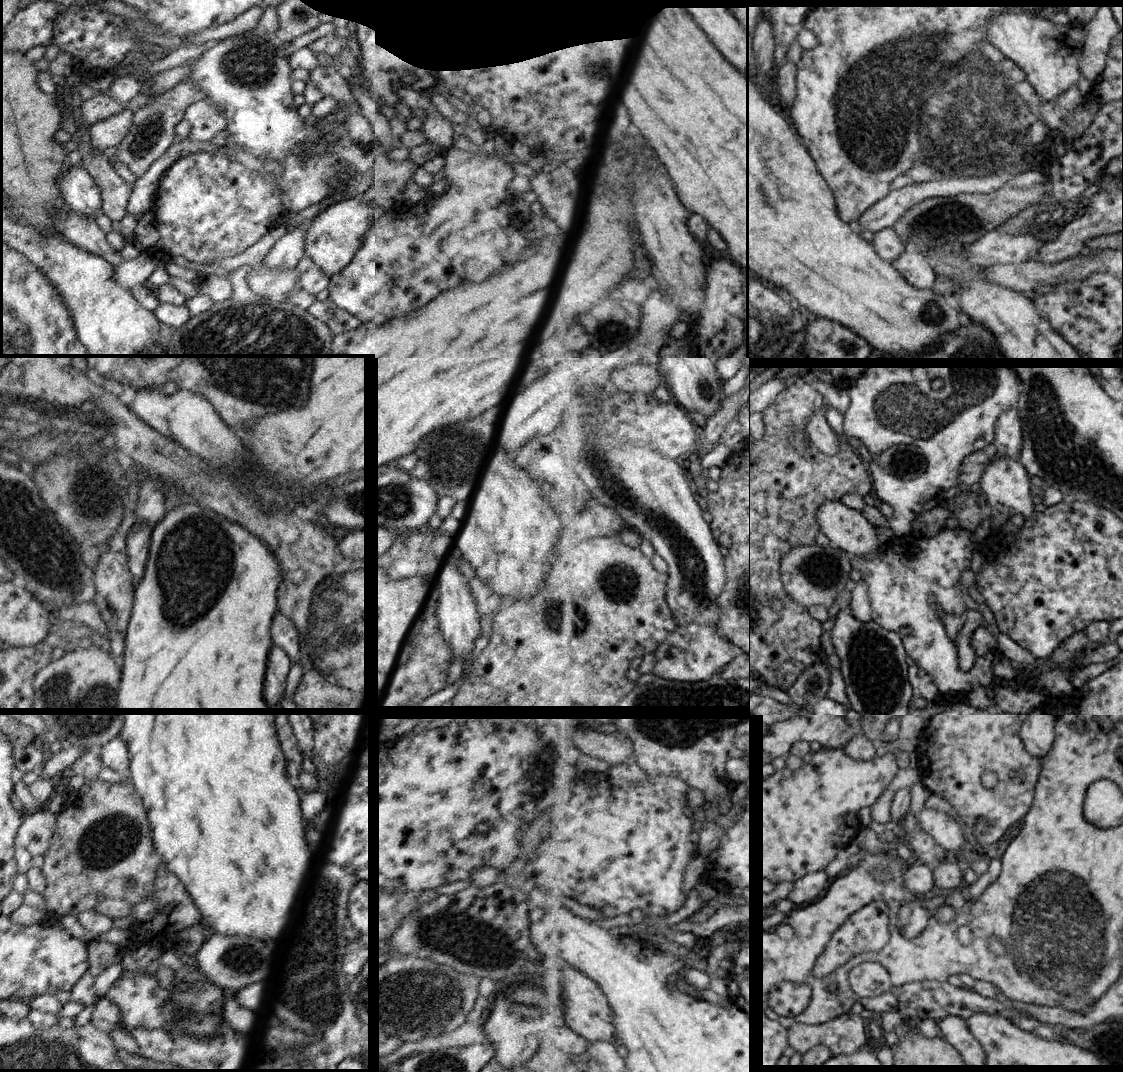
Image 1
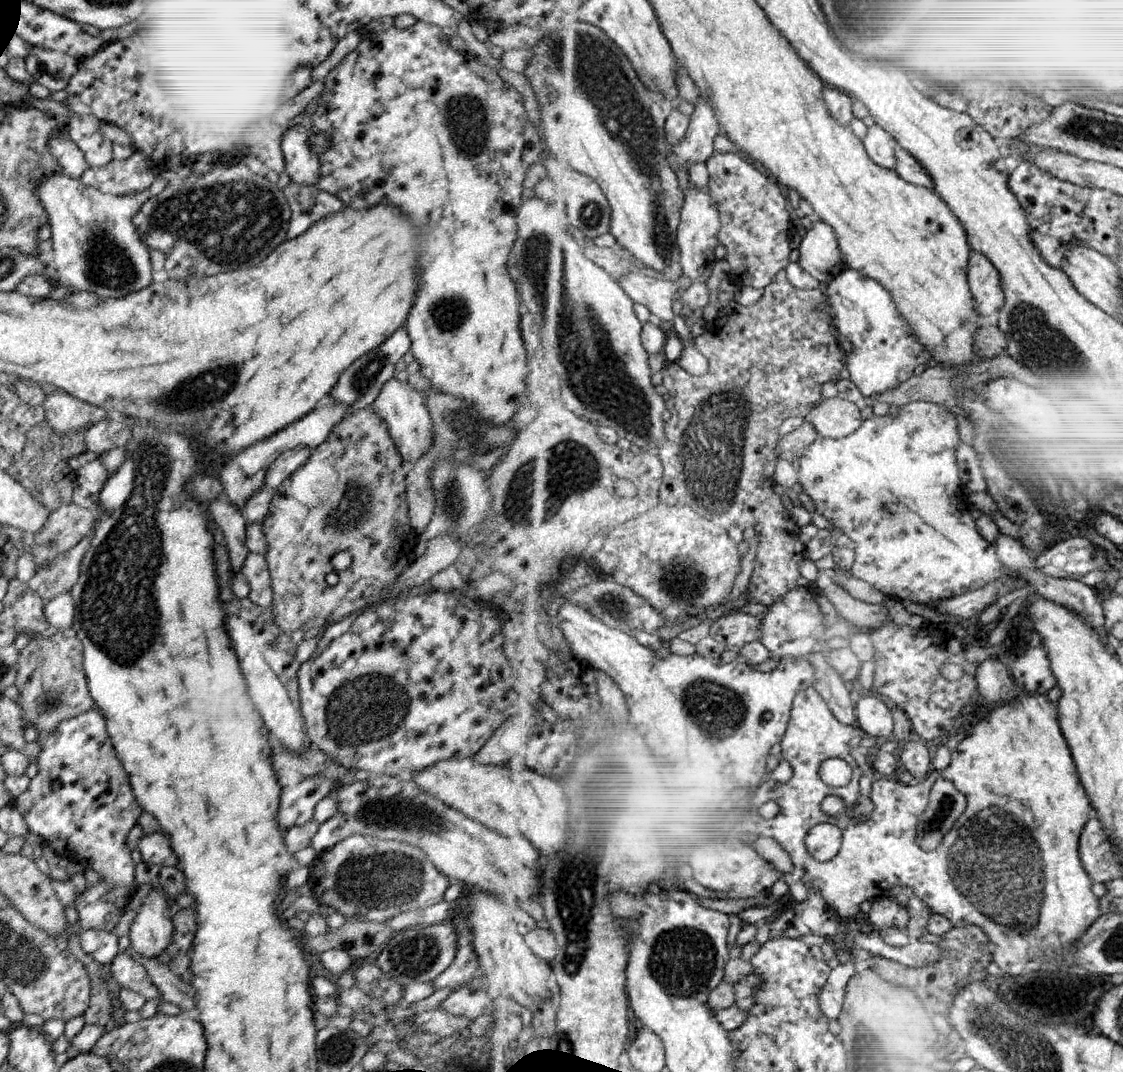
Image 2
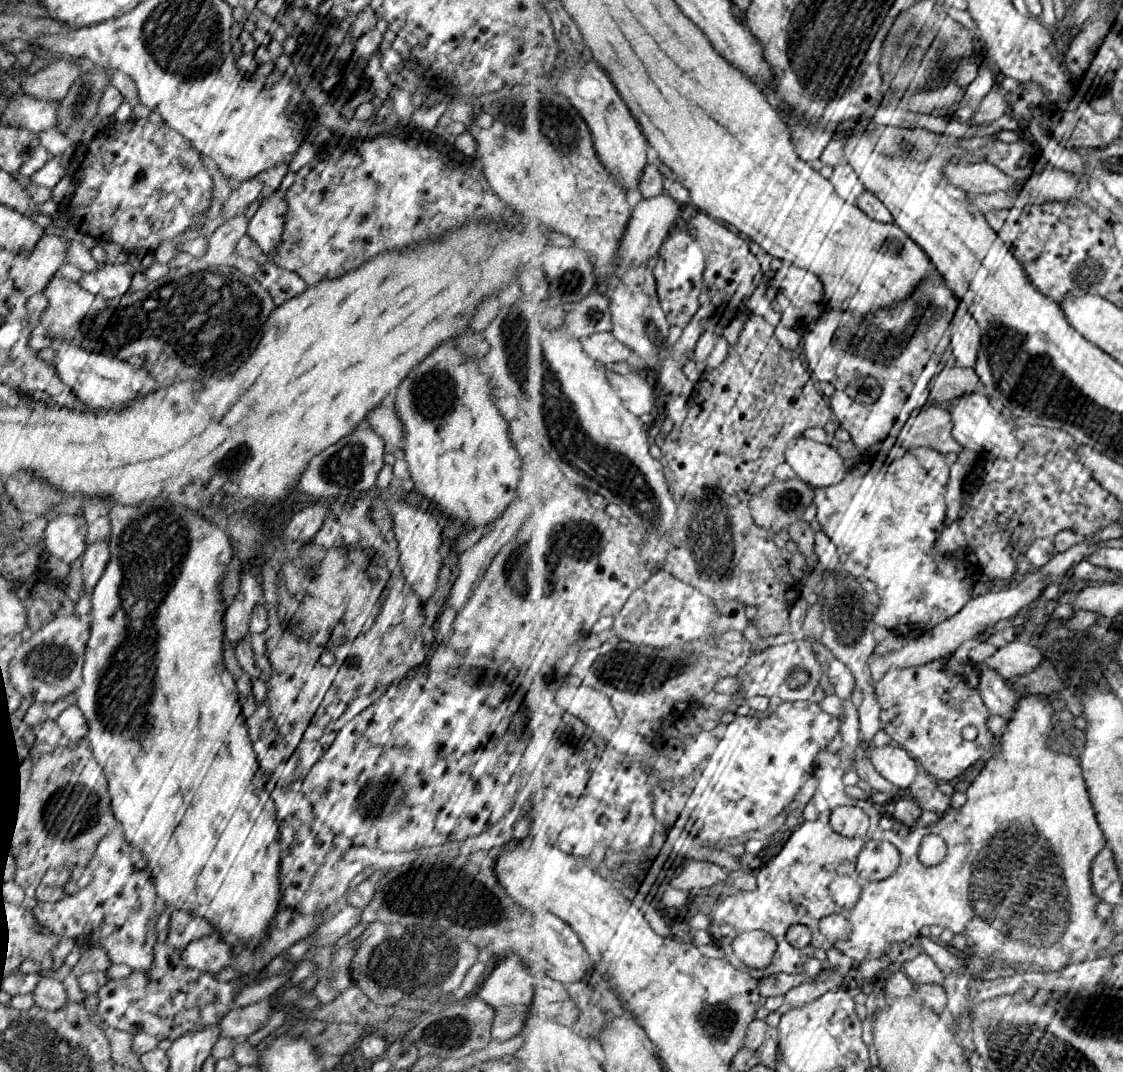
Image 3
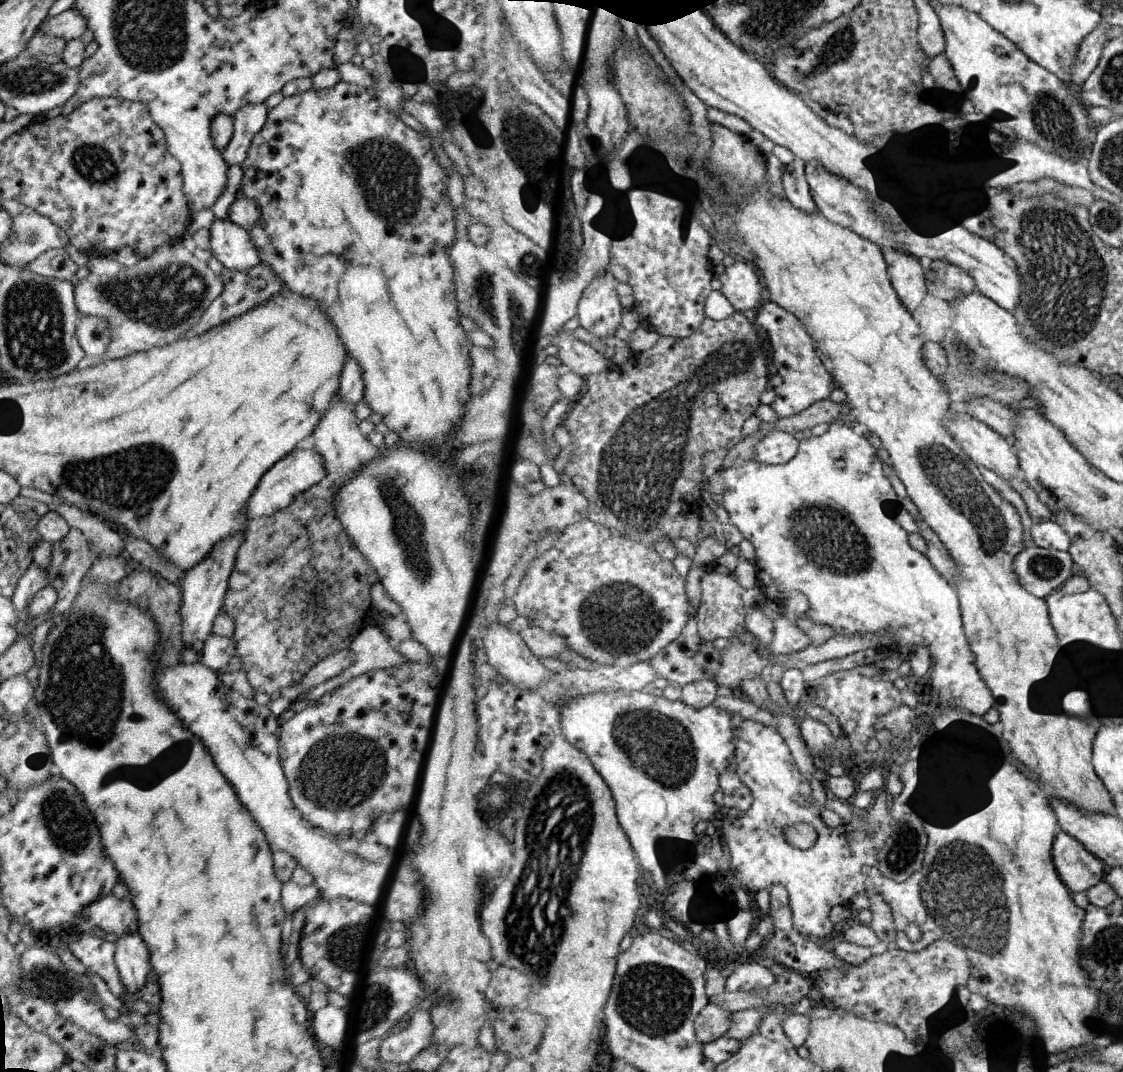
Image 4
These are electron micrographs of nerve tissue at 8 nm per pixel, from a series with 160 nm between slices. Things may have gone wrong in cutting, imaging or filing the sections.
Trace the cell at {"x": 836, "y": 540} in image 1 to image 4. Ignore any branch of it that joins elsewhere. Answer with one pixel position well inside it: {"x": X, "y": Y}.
{"x": 779, "y": 447}

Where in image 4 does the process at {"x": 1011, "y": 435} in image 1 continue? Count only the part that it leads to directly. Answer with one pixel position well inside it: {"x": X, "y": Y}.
{"x": 910, "y": 278}

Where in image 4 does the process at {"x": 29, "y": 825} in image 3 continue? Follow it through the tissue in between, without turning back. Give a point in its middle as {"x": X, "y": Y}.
{"x": 21, "y": 754}

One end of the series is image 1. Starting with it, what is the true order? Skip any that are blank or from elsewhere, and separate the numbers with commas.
1, 3, 2, 4

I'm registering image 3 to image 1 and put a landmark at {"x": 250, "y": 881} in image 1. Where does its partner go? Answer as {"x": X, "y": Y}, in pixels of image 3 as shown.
{"x": 209, "y": 842}

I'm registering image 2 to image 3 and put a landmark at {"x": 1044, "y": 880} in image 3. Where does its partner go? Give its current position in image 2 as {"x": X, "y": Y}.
{"x": 1020, "y": 847}

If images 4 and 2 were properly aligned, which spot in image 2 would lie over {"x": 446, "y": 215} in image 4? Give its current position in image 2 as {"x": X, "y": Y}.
{"x": 514, "y": 158}

